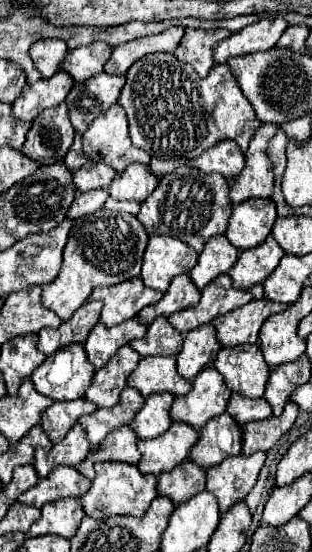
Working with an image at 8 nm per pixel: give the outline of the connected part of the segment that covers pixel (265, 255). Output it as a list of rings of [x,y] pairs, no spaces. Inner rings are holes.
[[[268,235],[262,245],[240,253],[236,265],[230,269],[232,285],[236,289],[250,289],[252,285],[266,281],[266,277],[270,277],[270,273],[278,267],[282,257],[282,247],[276,243],[272,235]]]

